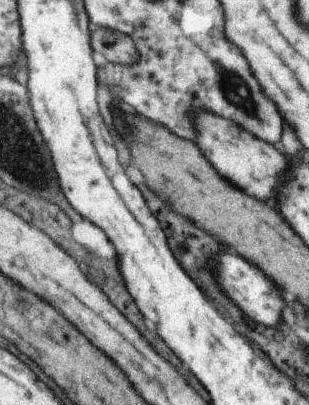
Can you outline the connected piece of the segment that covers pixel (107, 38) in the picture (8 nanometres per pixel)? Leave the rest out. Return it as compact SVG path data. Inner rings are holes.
M97 26L93 32L93 48L111 62L133 64L140 59L133 38L109 26Z

